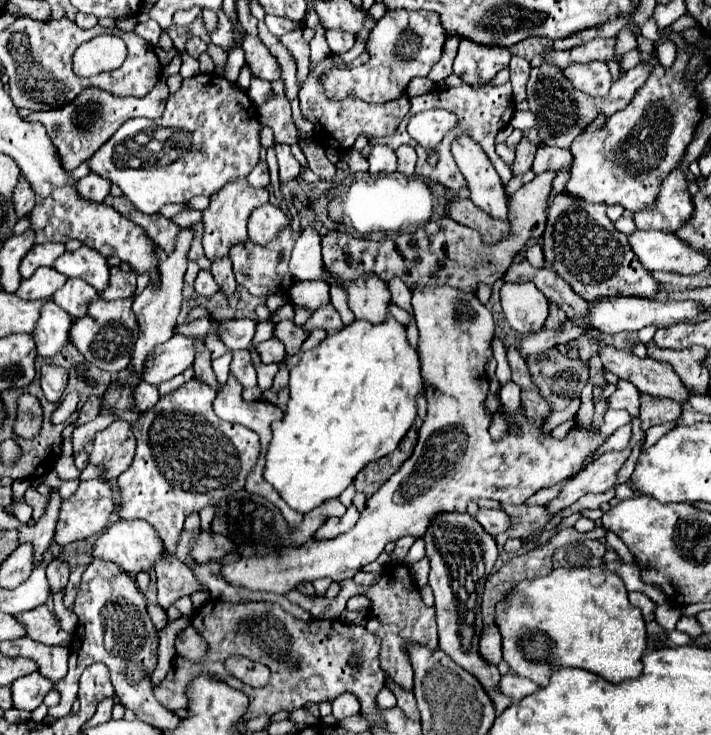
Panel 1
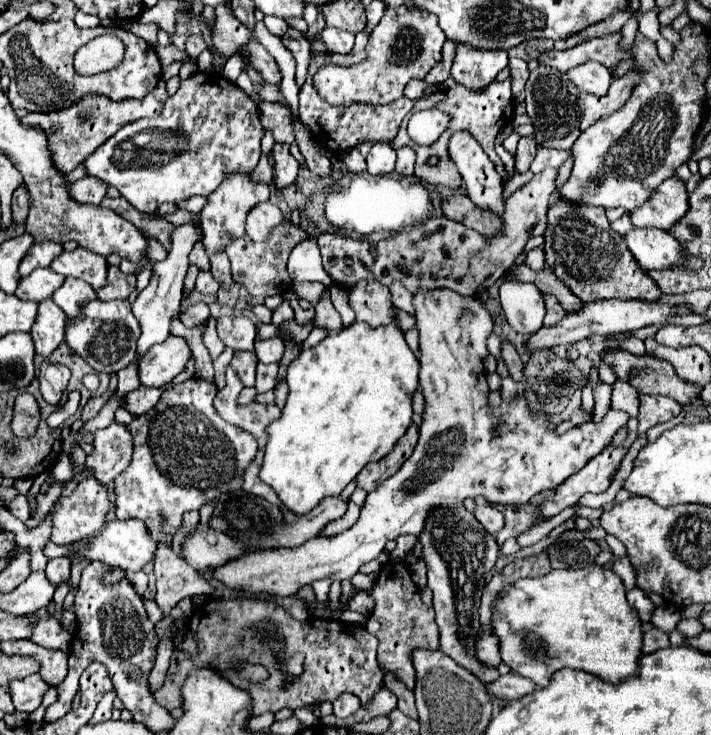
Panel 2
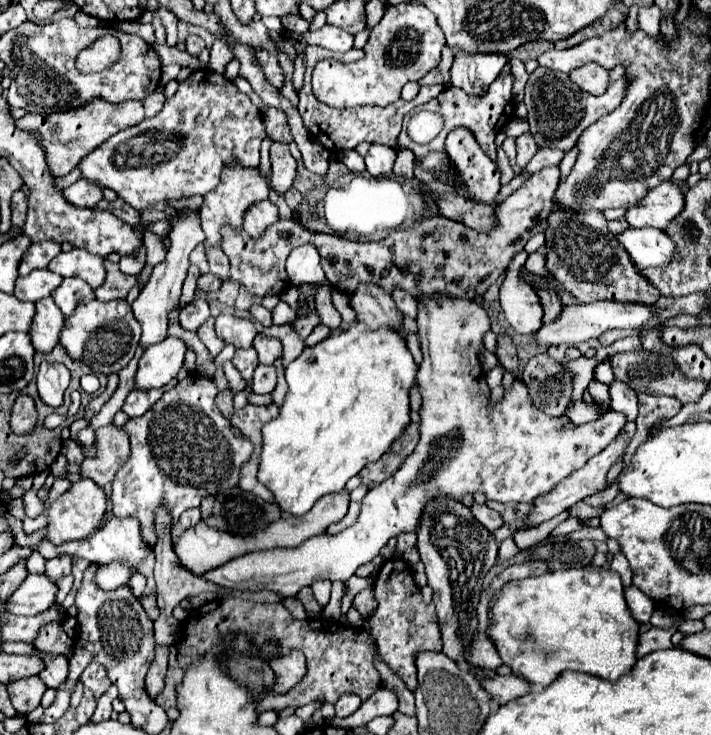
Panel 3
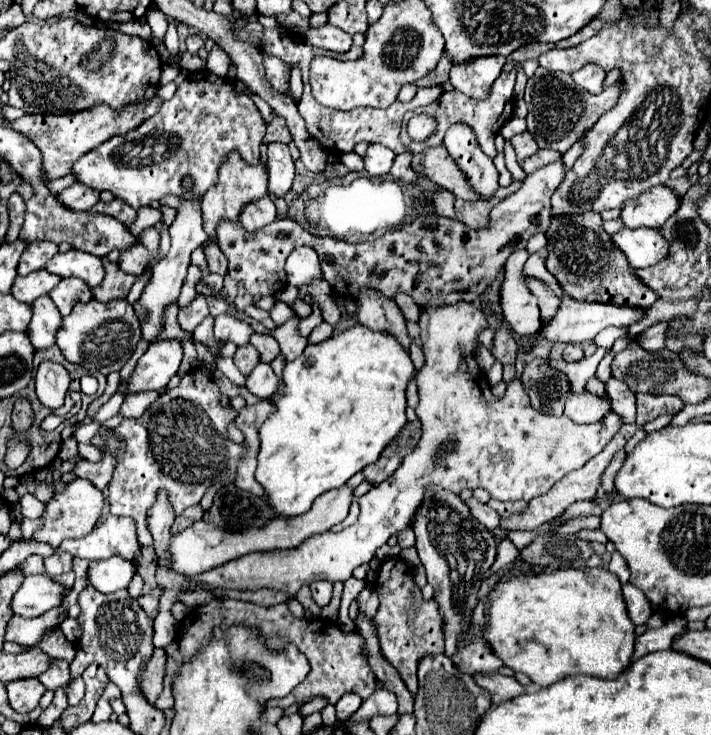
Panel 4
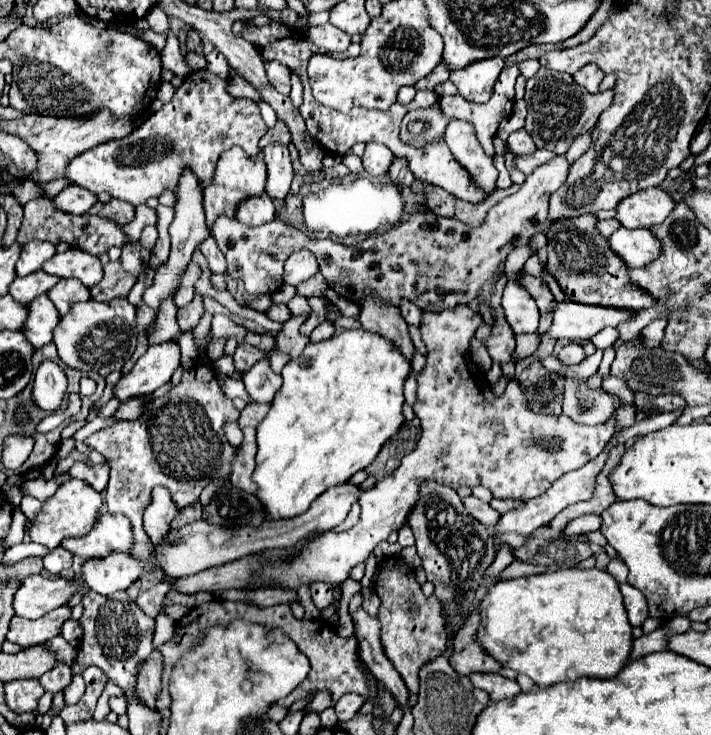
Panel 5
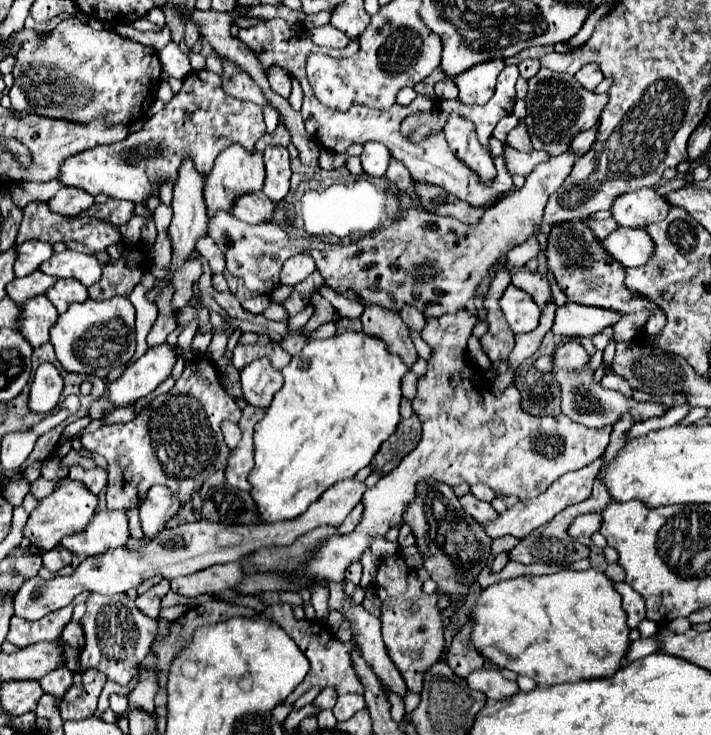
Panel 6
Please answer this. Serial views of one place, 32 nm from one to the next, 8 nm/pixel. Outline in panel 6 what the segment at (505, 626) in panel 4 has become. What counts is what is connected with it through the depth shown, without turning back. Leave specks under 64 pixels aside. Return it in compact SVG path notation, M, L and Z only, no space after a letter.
M594 568L584 572L562 570L550 576L516 576L492 584L474 600L468 616L474 620L470 634L470 646L474 650L478 650L492 666L528 676L542 688L612 676L620 668L630 644L630 630L626 628L626 616L620 608L620 594L614 592L612 580Z

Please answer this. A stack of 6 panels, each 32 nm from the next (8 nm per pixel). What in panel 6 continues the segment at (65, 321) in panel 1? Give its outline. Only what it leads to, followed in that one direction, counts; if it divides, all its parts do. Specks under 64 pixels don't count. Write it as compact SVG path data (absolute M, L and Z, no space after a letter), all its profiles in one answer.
M40 294L24 304L20 304L20 320L18 320L18 332L32 344L32 348L38 348L48 342L48 332L52 324L56 324L58 312L52 306L52 302Z

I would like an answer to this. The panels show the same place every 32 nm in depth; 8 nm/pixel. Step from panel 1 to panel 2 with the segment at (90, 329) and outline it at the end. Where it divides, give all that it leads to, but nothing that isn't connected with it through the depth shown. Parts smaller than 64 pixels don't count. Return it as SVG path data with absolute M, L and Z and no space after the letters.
M92 300L80 308L80 312L68 320L68 328L64 332L64 342L68 348L82 356L96 372L116 374L126 368L136 356L136 342L140 338L140 324L132 316L128 300Z

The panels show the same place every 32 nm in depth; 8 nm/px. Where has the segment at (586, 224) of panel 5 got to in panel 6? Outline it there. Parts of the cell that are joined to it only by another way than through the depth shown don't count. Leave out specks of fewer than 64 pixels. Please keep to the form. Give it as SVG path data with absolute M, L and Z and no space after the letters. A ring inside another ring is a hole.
M580 220L576 224L558 224L550 230L548 236L548 268L554 274L562 292L568 296L568 300L614 310L620 314L632 314L650 308L652 304L648 304L648 300L632 300L632 296L624 292L624 268L620 268L620 264L616 264L612 256L606 256L604 248L600 248L600 240L590 232L584 222L586 220ZM576 260L584 262L580 264Z

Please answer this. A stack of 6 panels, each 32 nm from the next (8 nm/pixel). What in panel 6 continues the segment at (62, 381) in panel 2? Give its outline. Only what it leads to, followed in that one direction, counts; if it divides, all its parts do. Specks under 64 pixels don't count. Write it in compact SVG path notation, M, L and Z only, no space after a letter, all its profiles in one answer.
M48 362L40 364L30 386L30 396L28 396L30 412L50 414L60 400L62 388L64 388L64 382L60 372Z

